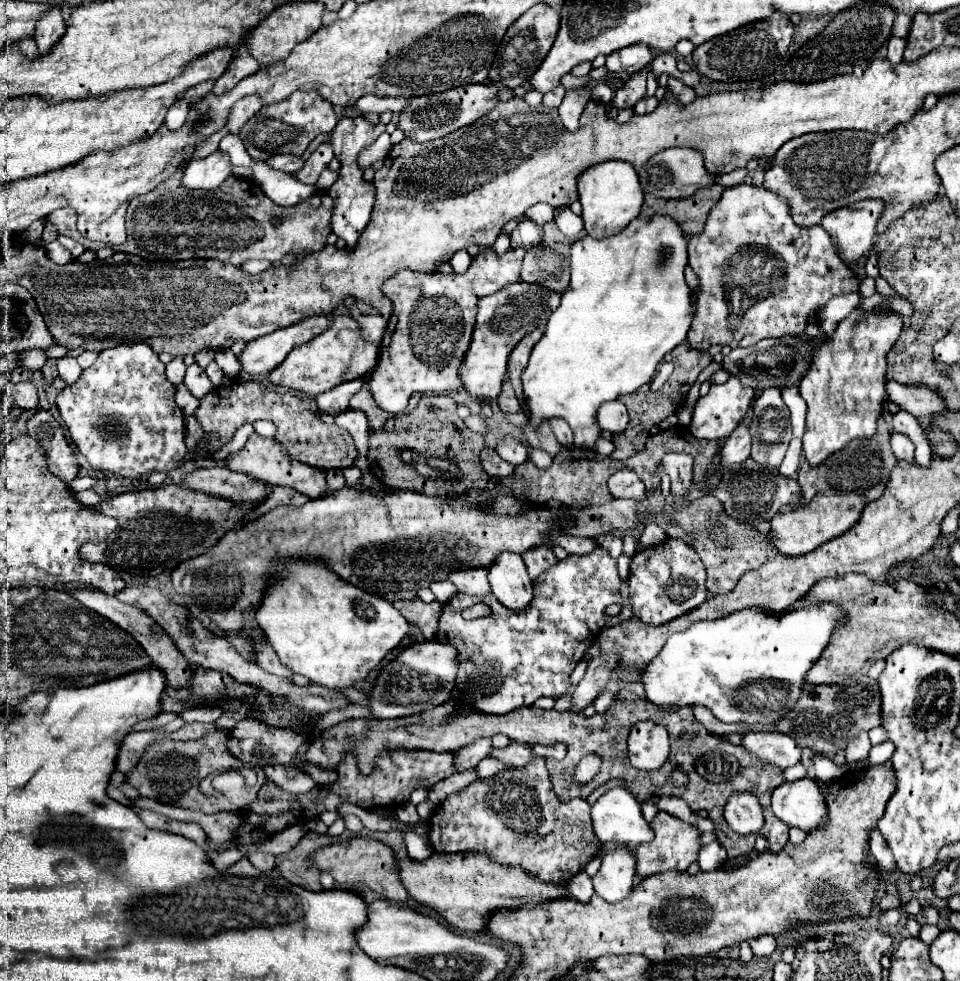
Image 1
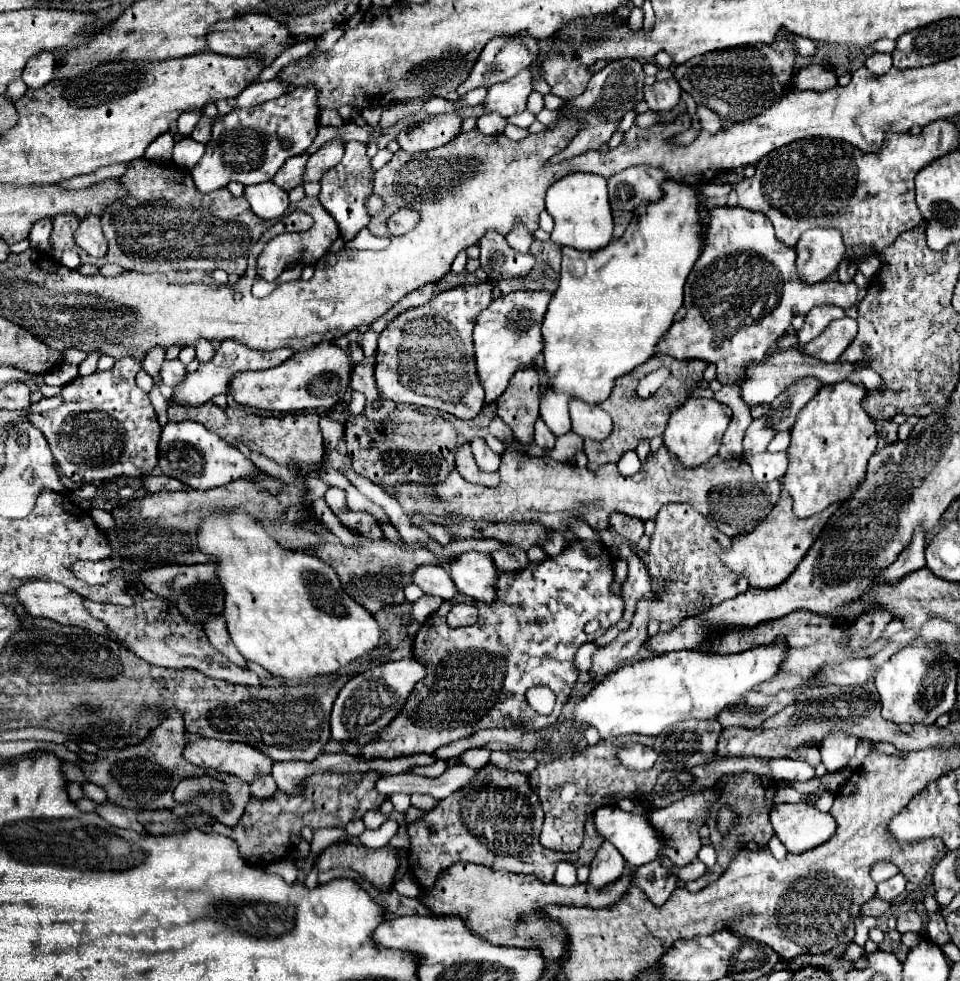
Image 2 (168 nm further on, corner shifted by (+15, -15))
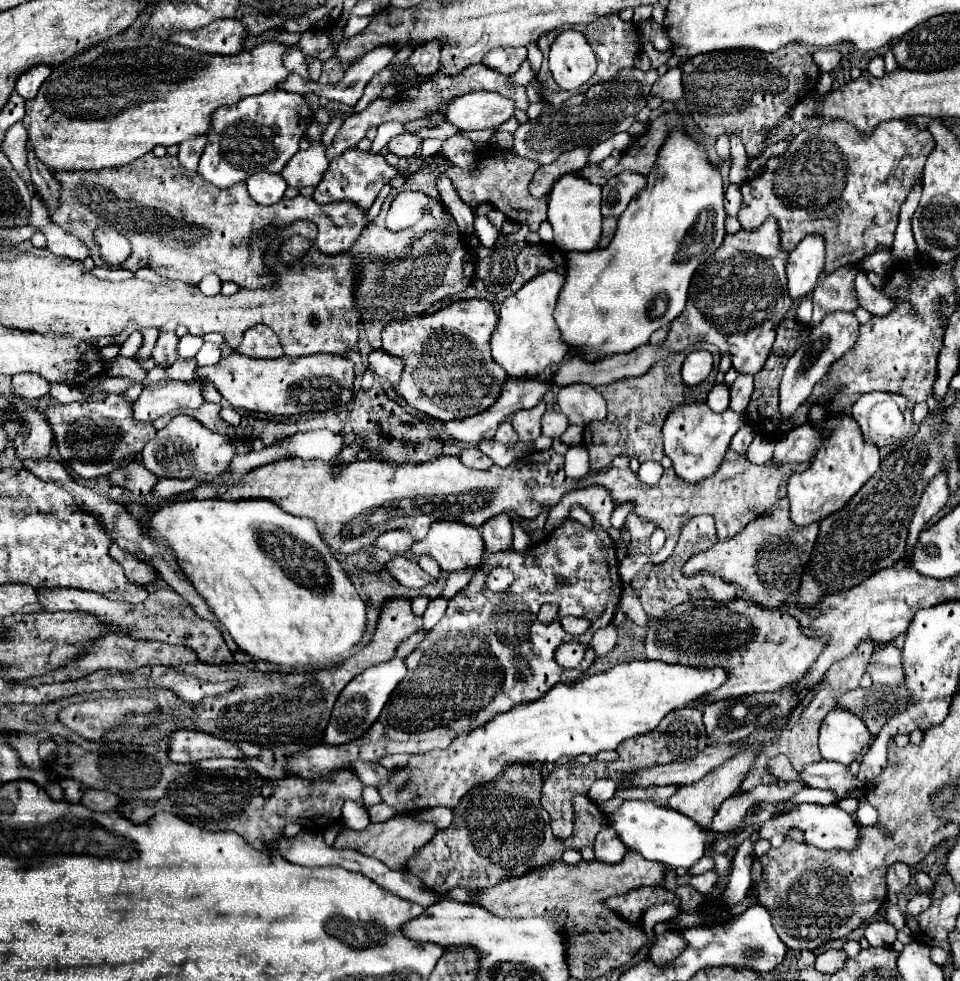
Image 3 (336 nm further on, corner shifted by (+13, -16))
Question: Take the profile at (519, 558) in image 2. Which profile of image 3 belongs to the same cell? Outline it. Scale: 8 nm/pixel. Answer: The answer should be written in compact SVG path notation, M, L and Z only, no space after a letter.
M499 514L483 524L483 540L489 554L507 552L513 548L513 528L507 514Z

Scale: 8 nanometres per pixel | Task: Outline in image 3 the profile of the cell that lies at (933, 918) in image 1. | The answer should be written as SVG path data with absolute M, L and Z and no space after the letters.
M917 894L913 900L909 900L907 910L905 910L905 918L915 918L915 916L919 916L921 912L925 912L925 908L929 908L929 904L931 904L931 898L929 898L929 896Z

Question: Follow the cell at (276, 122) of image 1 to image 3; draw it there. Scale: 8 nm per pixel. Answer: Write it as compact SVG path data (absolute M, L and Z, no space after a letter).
M269 90L259 96L243 98L239 104L223 106L211 116L211 130L207 134L207 146L199 160L197 172L203 180L213 184L215 188L231 188L233 184L247 180L249 176L253 176L257 172L279 174L283 170L283 166L299 150L299 142L303 140L311 122L313 122L313 112L311 112L311 106L307 104L305 96L289 94L283 90Z

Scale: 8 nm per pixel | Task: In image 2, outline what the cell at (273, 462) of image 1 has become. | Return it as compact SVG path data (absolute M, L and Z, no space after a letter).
M197 421L167 423L163 427L161 441L159 441L159 465L157 467L161 469L161 473L179 479L185 487L201 489L201 491L225 485L241 477L251 477L251 479L261 481L261 485L269 489L271 493L275 493L279 487L271 477L267 479L267 475L263 475L249 459L245 459L237 447L229 445L227 441L223 441L219 435L205 429Z

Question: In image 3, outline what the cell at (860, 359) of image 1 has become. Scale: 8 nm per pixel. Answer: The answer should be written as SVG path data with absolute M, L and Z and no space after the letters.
M819 400L817 404L813 404L813 408L809 410L809 424L813 426L813 416L827 416L823 420L823 426L817 426L819 430L825 432L825 440L823 444L817 448L815 456L811 458L811 468L807 468L805 472L801 474L795 474L787 480L787 496L789 496L789 502L791 502L791 520L799 526L807 526L811 522L817 522L817 520L823 520L825 516L829 516L831 512L837 512L839 508L843 508L843 504L879 470L879 450L873 442L867 442L863 438L863 432L859 428L859 424L851 418L851 414L847 412L831 412L827 406L827 400Z

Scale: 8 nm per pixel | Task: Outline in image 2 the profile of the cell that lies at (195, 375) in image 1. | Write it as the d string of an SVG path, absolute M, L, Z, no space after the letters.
M165 359L163 365L161 365L161 371L159 371L163 383L169 385L169 387L175 387L185 377L185 373L187 373L187 369L179 359L173 359L173 361Z

